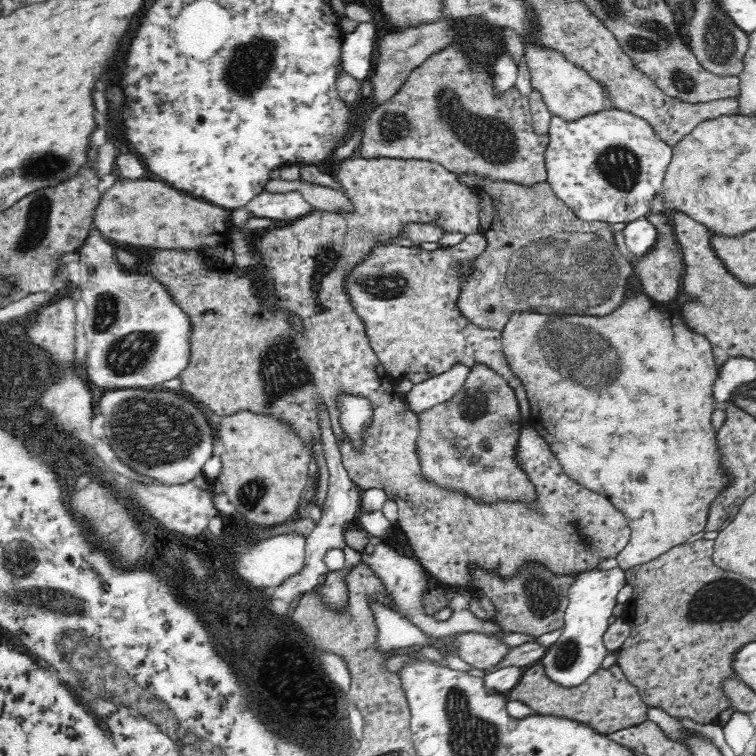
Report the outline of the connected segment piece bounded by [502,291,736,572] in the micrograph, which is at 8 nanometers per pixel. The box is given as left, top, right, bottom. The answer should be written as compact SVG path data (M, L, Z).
M638 291L628 294L628 296L624 299L624 302L621 302L620 306L617 306L612 313L602 314L602 316L589 315L588 317L574 318L572 316L563 315L515 315L511 319L511 322L508 322L508 325L502 330L502 348L505 359L507 360L511 371L524 386L524 391L526 391L526 397L531 408L530 417L535 423L534 428L544 439L545 444L547 444L549 453L552 454L553 460L557 462L557 466L559 466L561 473L564 474L564 476L568 478L570 482L573 482L573 484L576 484L580 486L580 488L587 490L587 492L592 492L594 494L606 497L616 507L616 510L618 510L618 512L620 512L620 514L622 514L622 516L627 520L629 528L631 529L631 538L626 548L624 548L624 552L622 552L618 558L618 563L622 570L628 572L628 570L636 569L638 566L650 564L650 562L654 562L658 560L658 558L662 558L664 554L672 552L674 548L688 544L688 542L690 542L690 538L694 538L694 536L698 536L698 534L704 534L707 532L707 527L709 524L708 520L712 518L712 508L714 508L714 502L716 502L716 500L720 500L720 498L724 496L724 492L728 492L728 488L732 488L732 486L734 486L736 479L734 479L734 473L732 473L732 471L728 469L728 465L726 465L726 459L724 459L724 449L722 449L722 445L720 445L720 441L718 441L718 429L716 429L714 424L712 424L712 416L714 416L714 412L716 412L716 410L720 407L718 404L716 404L715 399L715 383L717 382L718 366L714 358L712 345L706 335L700 333L700 331L694 330L691 324L687 322L687 316L685 316L685 312L683 312L682 308L678 304L672 307L670 304L657 303L646 294Z

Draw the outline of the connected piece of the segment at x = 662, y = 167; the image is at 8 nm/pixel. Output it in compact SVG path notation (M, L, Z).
M613 107L570 120L551 113L548 133L551 138L547 148L548 184L582 222L604 222L610 226L643 218L653 196L661 192L666 170L674 156L673 146L660 139L651 123L630 111Z

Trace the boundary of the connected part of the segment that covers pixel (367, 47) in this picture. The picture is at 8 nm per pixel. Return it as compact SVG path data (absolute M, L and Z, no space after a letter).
M362 23L346 34L342 48L345 74L360 82L370 80L374 70L376 28L373 23Z

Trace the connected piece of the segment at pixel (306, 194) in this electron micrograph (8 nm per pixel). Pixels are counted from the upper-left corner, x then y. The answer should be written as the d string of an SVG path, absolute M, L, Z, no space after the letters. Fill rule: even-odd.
M299 178L294 180L269 179L264 189L276 193L297 192L310 206L320 210L349 207L349 202L341 196L336 188L306 182Z

